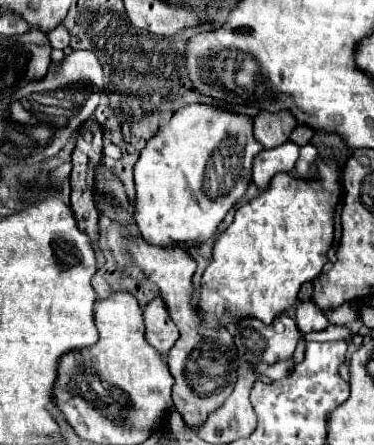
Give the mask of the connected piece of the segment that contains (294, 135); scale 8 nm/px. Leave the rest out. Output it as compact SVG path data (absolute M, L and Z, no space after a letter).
M299 124L299 126L291 132L291 140L293 140L295 144L299 144L299 146L309 144L311 136L313 136L313 130L311 130L309 126L303 126L303 124Z

